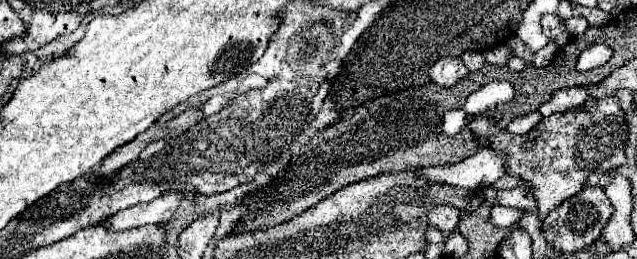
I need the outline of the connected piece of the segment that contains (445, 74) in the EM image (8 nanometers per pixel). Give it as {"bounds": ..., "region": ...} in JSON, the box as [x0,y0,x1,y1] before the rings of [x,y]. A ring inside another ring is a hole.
{"bounds":[430,58,468,86],"region":[[[442,58],[430,68],[430,82],[438,86],[454,86],[458,84],[464,76],[468,76],[468,68],[460,58]]]}

